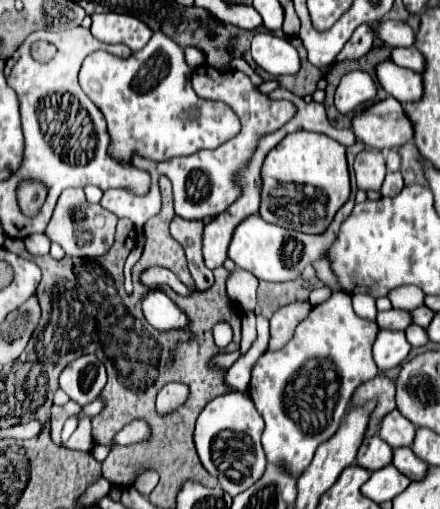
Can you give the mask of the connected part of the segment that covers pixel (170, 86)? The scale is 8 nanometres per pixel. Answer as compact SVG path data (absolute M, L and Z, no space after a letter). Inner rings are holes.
M157 31L143 47L143 51L137 51L127 59L115 57L107 51L91 53L81 65L79 83L87 97L105 115L111 147L117 157L129 159L133 153L143 155L143 149L147 149L147 155L143 157L165 161L177 155L191 155L201 149L215 149L227 139L235 137L241 129L237 115L231 113L225 103L205 101L195 95L195 91L189 87L189 75L191 67L183 59L183 49L165 33ZM149 85L153 97L149 93ZM143 107L151 107L151 113L145 115L145 125ZM143 137L147 137L145 147Z

